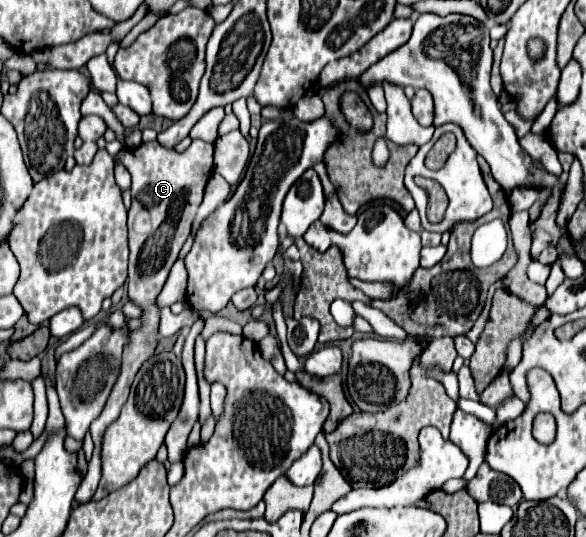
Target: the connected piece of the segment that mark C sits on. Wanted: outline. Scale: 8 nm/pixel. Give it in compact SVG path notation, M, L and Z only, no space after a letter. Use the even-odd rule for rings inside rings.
M192 140L190 148L186 152L176 152L162 148L158 142L146 142L138 148L126 148L116 158L128 168L132 174L132 206L128 210L128 230L130 230L130 272L128 272L128 296L132 302L142 306L144 310L144 324L138 332L130 332L130 342L124 348L122 358L122 370L118 376L118 382L112 388L112 394L102 410L102 414L92 422L90 434L94 440L94 454L88 462L88 474L82 480L76 502L88 504L98 488L100 482L100 440L104 438L104 432L116 416L120 416L120 408L128 400L130 386L134 382L134 376L144 360L148 360L154 354L154 348L158 344L158 306L154 304L156 296L160 294L168 272L172 264L178 258L180 248L184 246L186 238L190 236L190 226L196 216L198 206L202 204L204 186L212 174L214 162L214 146L204 140Z

